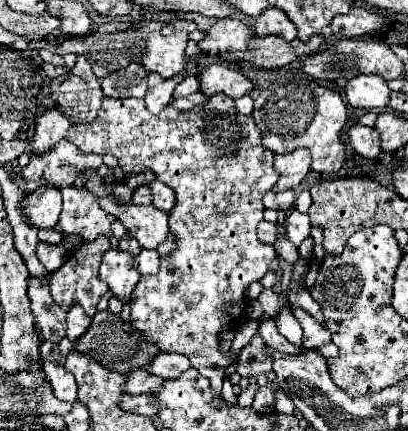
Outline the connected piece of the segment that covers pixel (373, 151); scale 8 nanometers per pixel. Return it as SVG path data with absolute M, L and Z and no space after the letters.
M353 124L347 130L347 138L351 148L363 156L363 158L377 158L381 154L381 146L379 146L379 134L375 128L367 128L363 124Z

